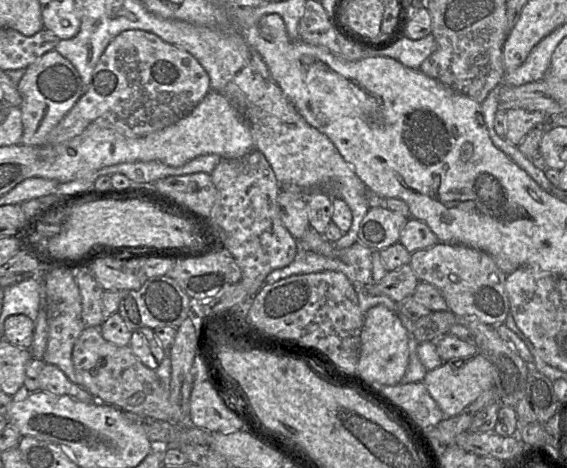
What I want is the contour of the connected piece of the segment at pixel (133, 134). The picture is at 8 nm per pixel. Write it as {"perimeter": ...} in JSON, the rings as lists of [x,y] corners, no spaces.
{"perimeter":[[[127,30],[108,44],[90,85],[50,132],[46,145],[68,141],[92,123],[129,138],[143,137],[187,116],[210,91],[207,72],[190,53],[152,33]]]}

